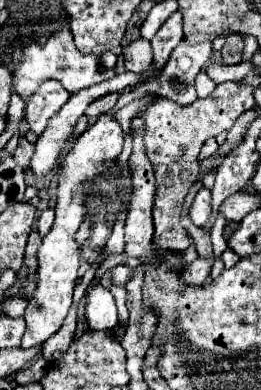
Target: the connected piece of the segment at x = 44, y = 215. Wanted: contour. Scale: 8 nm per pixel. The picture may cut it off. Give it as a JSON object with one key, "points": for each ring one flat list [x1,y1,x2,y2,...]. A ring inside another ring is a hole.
{"points":[[52,207,42,209,42,211,40,211,40,217,38,217,38,231,40,231,42,237,50,231,52,223,54,223,54,209,52,209]]}

